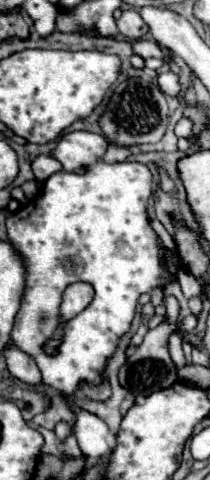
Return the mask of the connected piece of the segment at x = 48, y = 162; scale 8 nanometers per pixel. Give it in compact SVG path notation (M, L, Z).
M38 156L34 162L32 162L32 170L36 174L36 180L44 182L48 176L56 174L56 172L62 172L62 164L58 160L52 160L52 156Z

